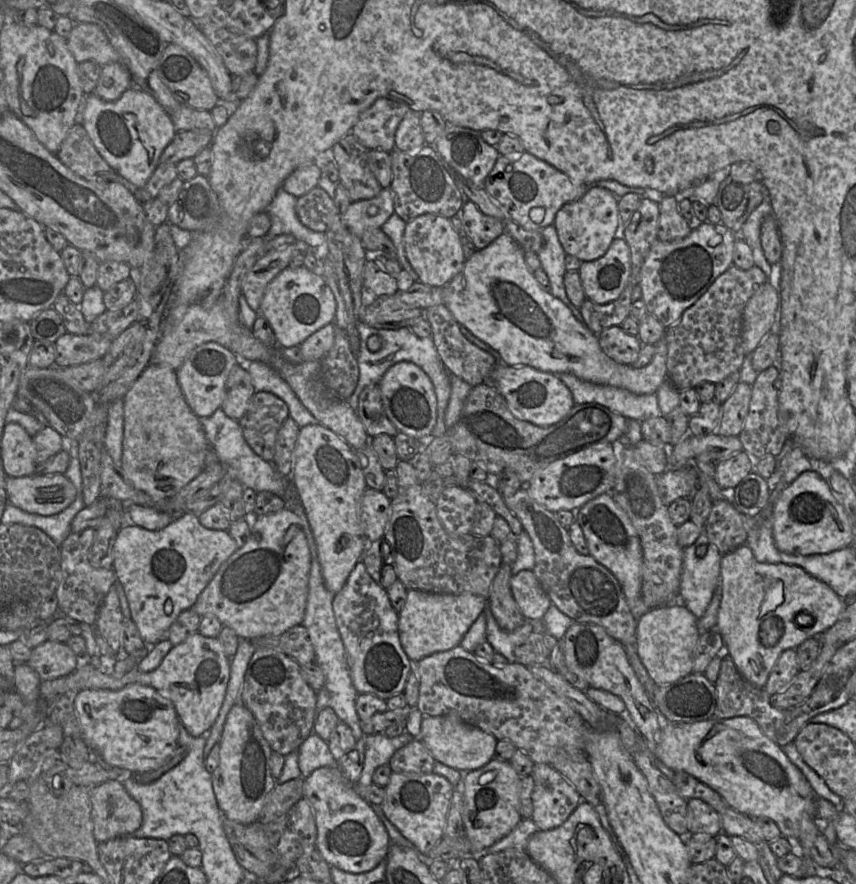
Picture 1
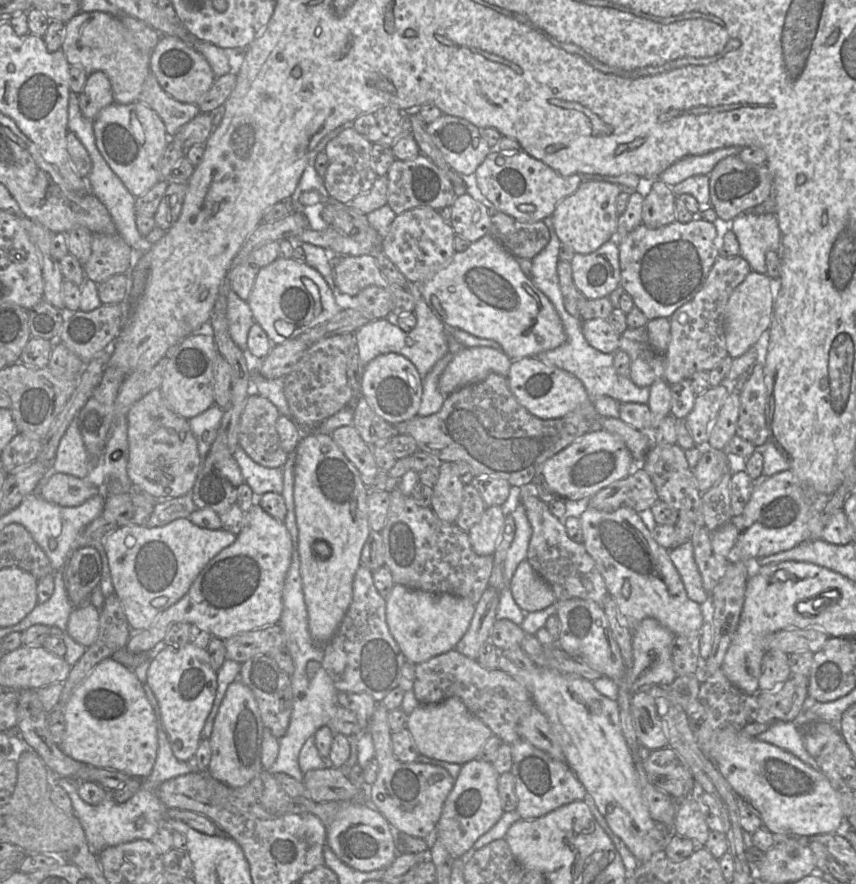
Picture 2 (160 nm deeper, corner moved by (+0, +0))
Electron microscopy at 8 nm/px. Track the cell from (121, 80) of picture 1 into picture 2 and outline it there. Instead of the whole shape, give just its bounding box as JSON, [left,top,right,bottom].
[78,71,114,121]

